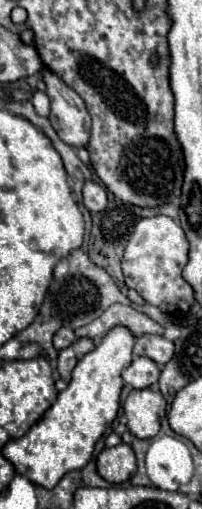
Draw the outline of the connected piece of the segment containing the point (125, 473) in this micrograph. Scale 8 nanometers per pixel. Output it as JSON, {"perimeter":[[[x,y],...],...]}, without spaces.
{"perimeter":[[[128,444],[104,448],[96,464],[98,464],[98,474],[110,484],[128,482],[136,472],[136,456]]]}

